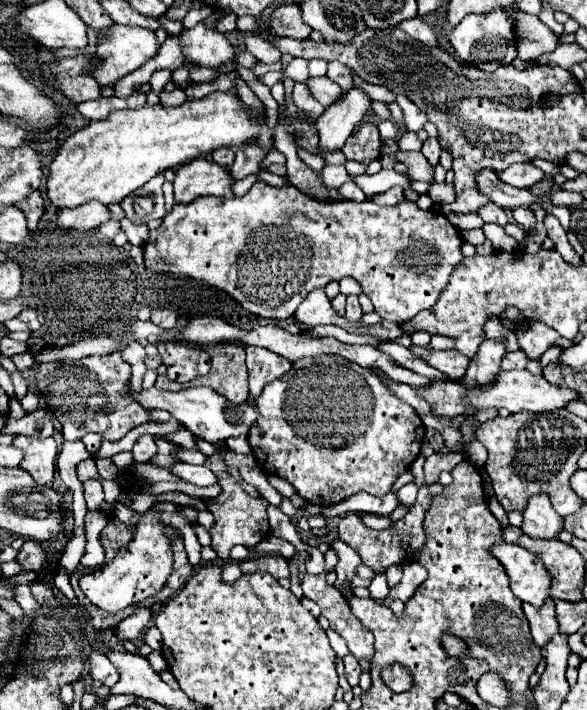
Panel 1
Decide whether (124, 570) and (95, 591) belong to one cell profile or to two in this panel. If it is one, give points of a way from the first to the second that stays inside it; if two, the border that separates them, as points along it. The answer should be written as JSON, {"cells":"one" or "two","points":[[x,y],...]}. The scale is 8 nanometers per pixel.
{"cells":"one","points":[[108,579],[107,583]]}

